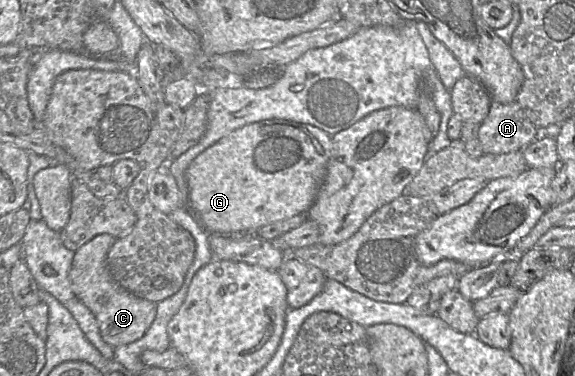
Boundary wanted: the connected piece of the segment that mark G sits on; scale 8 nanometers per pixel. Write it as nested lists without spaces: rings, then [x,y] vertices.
[[[270,119],[239,128],[199,154],[187,169],[188,209],[209,234],[256,232],[261,227],[307,214],[327,171],[332,136],[310,124]]]

